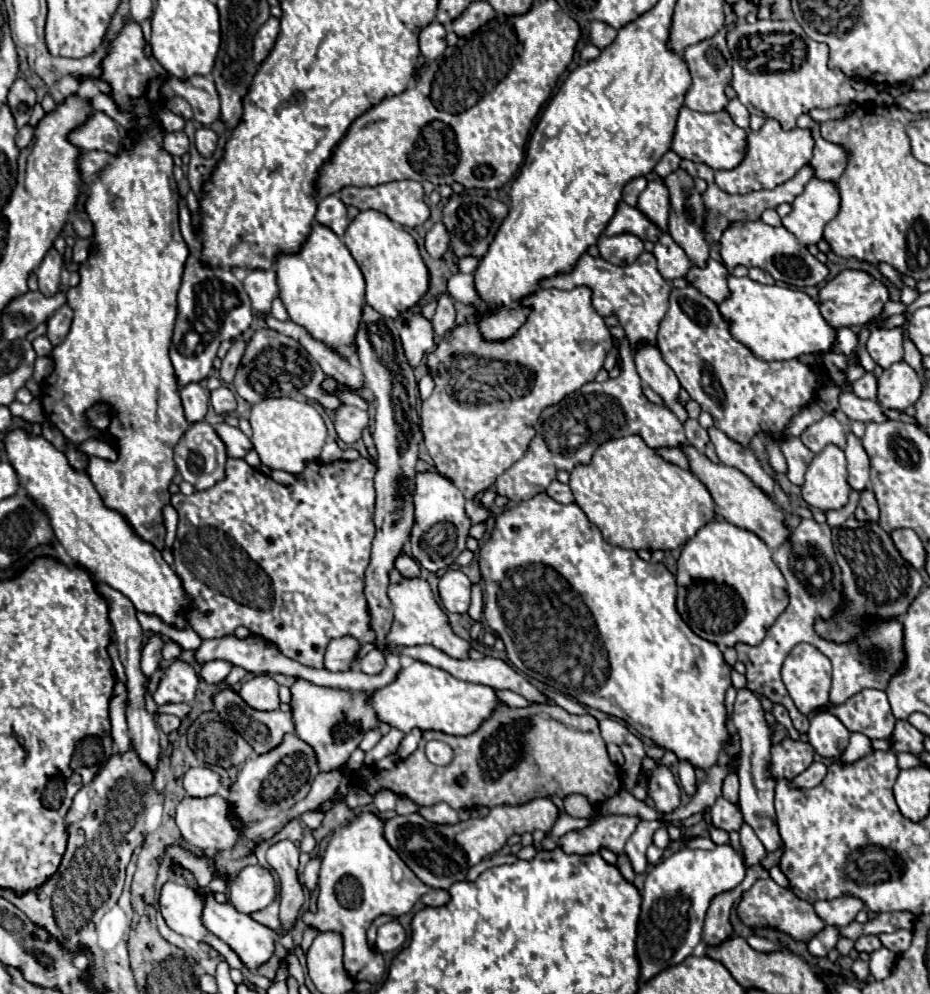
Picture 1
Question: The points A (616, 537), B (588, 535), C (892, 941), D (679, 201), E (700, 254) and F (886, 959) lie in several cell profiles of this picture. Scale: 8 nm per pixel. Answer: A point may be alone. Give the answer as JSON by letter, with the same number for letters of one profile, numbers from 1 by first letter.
{"A":1,"B":2,"C":3,"D":4,"E":4,"F":5}

